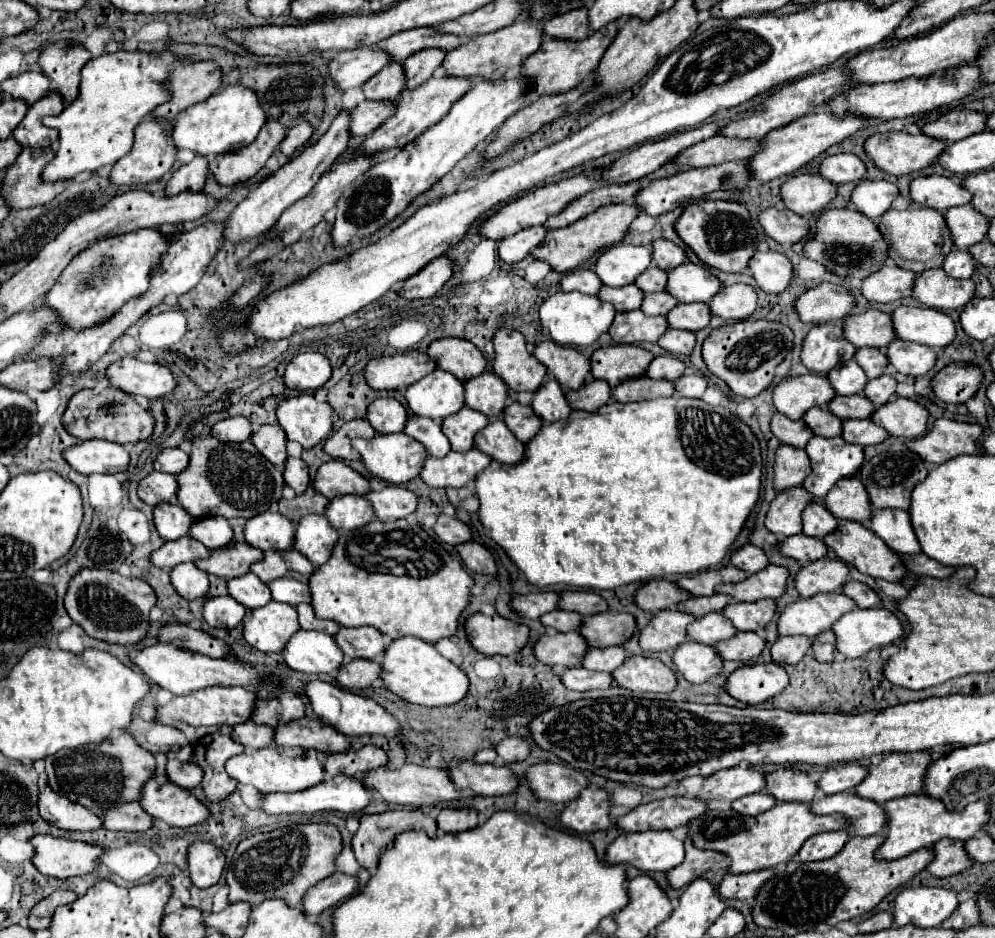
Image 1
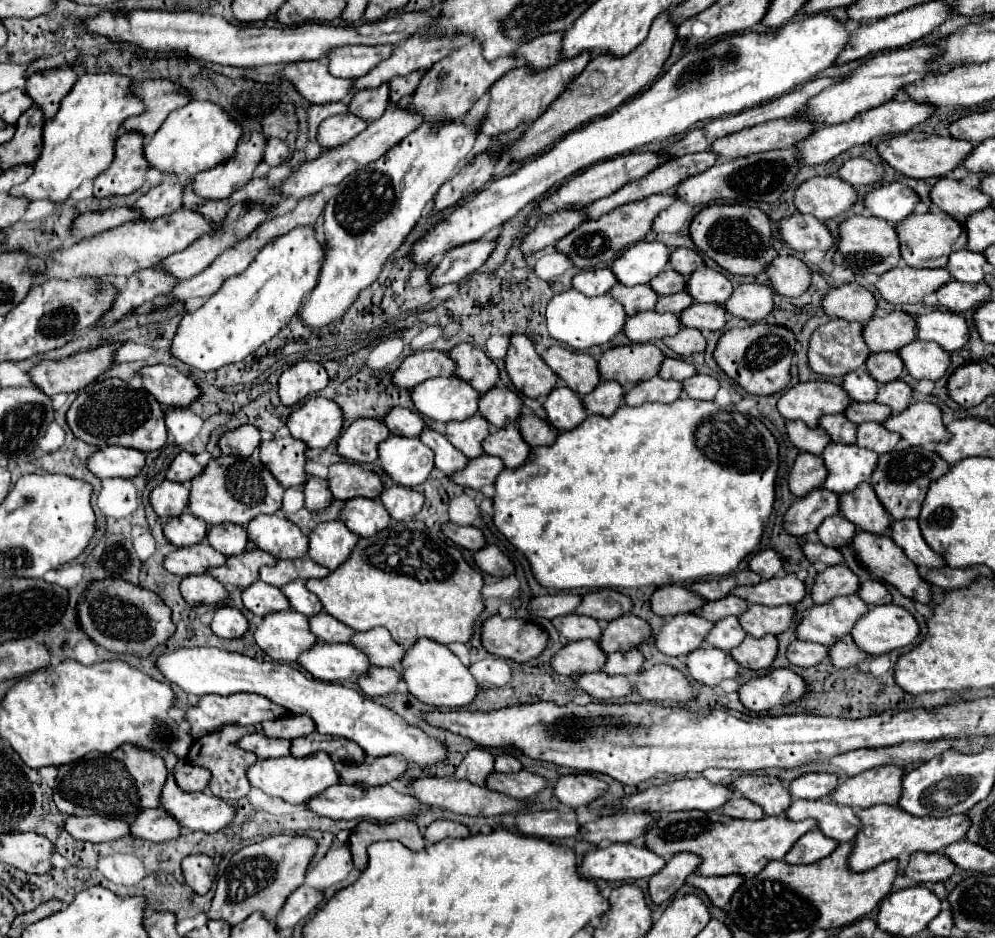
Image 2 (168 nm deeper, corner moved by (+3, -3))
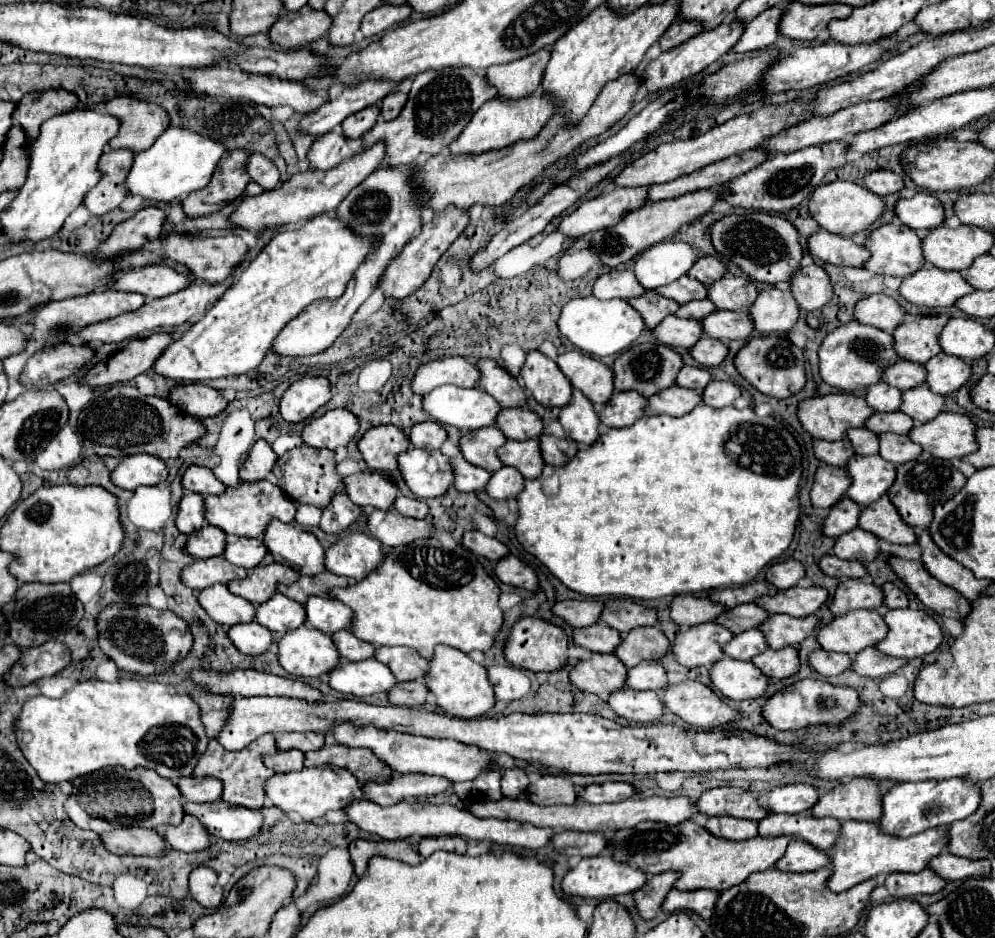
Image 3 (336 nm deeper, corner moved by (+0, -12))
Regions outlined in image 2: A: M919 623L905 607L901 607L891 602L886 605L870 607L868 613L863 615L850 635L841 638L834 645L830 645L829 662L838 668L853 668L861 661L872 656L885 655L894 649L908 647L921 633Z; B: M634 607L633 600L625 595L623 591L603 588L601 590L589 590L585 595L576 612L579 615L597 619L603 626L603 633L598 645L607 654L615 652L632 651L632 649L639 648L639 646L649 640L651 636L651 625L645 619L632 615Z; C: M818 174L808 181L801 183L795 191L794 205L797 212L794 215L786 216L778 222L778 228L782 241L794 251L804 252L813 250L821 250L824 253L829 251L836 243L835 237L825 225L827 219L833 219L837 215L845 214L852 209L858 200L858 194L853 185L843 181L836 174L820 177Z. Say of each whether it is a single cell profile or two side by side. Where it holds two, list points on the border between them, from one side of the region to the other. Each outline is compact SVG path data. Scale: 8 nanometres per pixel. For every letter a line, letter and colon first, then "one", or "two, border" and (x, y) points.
A: two, border (850, 635), (851, 639), (871, 656)
B: two, border (631, 612), (629, 611), (610, 620), (603, 627)
C: two, border (797, 211), (812, 214), (824, 222)

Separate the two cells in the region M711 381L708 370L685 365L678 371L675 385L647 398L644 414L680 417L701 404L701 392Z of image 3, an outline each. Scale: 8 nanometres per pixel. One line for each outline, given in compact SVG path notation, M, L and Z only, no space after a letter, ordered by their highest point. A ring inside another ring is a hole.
M685 365L678 371L675 385L701 393L710 381L711 374L708 370L699 366Z
M672 385L647 398L644 414L680 417L701 404L701 393L682 386Z

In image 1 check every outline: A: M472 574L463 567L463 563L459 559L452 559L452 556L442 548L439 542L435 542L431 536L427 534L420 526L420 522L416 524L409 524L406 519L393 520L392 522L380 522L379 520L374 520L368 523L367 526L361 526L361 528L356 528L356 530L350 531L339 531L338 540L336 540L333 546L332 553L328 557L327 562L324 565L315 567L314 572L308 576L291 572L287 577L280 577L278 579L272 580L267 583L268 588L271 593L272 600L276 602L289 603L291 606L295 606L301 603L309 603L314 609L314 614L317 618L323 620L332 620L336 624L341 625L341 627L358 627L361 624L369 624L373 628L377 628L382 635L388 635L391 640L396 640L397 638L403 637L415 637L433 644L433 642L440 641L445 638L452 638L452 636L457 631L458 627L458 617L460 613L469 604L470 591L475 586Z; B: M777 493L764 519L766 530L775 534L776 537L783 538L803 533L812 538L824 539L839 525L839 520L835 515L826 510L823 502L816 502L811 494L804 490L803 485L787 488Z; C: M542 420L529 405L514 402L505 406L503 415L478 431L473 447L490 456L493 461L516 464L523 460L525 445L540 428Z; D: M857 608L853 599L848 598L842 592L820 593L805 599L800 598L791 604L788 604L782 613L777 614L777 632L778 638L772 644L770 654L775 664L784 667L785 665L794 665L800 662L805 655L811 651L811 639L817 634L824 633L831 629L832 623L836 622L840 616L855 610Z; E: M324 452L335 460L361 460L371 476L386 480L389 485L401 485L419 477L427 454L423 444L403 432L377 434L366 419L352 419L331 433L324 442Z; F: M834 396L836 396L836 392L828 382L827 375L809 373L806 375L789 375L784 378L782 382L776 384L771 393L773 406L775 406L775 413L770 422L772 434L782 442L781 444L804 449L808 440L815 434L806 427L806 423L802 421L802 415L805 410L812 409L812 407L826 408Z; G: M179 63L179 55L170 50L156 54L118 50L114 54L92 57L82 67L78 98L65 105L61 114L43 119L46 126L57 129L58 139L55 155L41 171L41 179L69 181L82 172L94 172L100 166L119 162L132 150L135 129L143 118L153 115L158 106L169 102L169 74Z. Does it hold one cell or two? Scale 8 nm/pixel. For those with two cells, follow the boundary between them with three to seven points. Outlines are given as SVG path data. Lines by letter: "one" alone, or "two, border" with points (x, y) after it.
A: two, border (288, 576), (302, 581), (308, 587), (310, 594), (309, 603)
B: two, border (814, 500), (803, 509), (800, 515), (802, 532)
C: two, border (500, 417), (507, 428), (524, 445)
D: two, border (779, 635), (801, 634), (806, 635), (810, 639)
E: two, border (376, 434), (366, 438), (357, 437), (352, 442), (353, 448), (361, 459)
F: two, border (775, 411), (780, 411), (794, 420), (801, 419)
G: one

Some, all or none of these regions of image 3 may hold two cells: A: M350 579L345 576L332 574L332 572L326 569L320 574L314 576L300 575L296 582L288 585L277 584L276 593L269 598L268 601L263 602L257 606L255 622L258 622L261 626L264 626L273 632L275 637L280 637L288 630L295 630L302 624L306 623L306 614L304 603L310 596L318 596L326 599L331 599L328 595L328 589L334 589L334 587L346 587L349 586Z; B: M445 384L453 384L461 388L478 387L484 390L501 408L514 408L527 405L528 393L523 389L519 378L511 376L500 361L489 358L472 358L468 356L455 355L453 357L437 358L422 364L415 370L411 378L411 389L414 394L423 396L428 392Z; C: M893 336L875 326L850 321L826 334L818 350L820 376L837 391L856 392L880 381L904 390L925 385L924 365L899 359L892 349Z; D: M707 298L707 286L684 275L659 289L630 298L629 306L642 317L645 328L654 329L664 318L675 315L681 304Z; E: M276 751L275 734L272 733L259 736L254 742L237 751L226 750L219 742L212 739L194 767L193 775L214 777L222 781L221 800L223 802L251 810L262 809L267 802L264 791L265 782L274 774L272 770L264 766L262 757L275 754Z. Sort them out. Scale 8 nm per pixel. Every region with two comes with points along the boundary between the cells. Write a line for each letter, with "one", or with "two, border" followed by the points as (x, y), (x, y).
A: two, border (276, 591), (290, 598), (303, 605)
B: two, border (474, 360), (475, 368), (479, 372), (476, 382), (477, 386)
C: two, border (899, 359), (892, 362), (881, 373), (881, 380)
D: two, border (655, 291), (668, 298), (680, 304)
E: one

